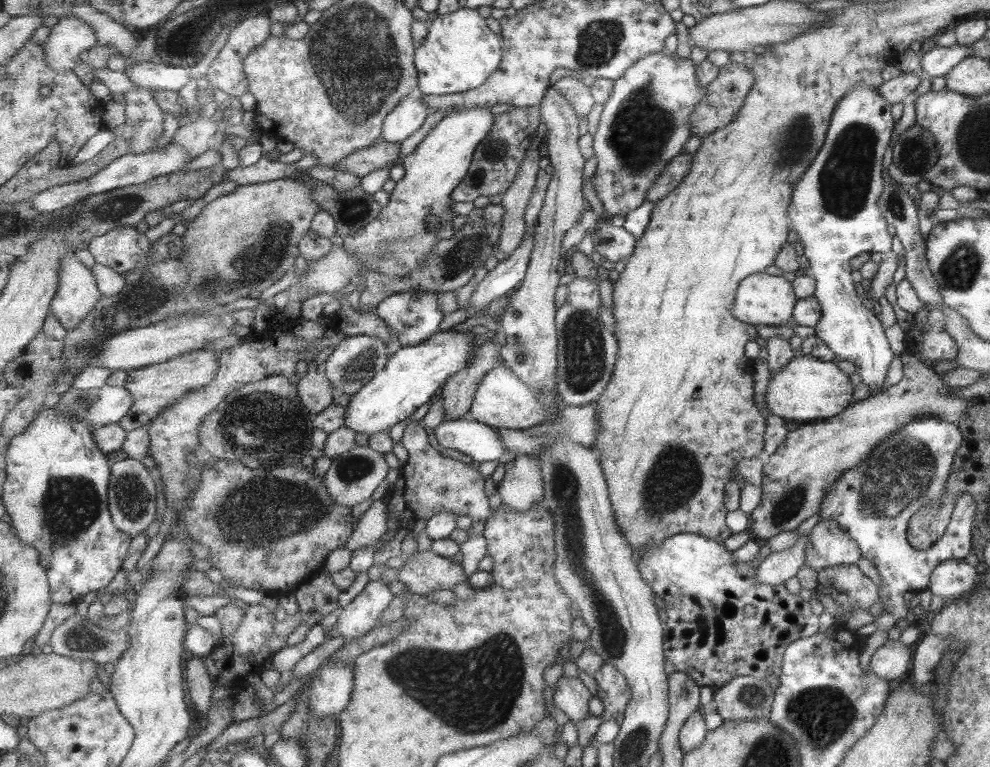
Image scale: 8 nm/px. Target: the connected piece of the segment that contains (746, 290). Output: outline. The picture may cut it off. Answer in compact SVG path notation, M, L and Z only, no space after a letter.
M763 272L751 274L738 284L734 295L734 308L731 311L744 324L779 326L791 323L796 303L794 288L787 280L779 276L768 276Z

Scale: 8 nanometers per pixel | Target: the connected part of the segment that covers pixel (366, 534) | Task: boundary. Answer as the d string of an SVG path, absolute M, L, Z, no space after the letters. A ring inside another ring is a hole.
M383 498L374 501L371 507L356 523L356 528L347 542L347 547L353 552L357 547L377 545L388 530L387 505Z

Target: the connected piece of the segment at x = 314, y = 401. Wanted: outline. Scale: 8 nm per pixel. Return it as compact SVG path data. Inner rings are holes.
M309 361L308 365L307 374L298 381L297 385L303 404L315 416L333 404L335 389L323 374L321 366L317 366L314 361Z

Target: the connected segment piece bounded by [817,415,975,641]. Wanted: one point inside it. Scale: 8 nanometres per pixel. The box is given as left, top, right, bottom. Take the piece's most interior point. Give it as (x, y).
(873, 502)

